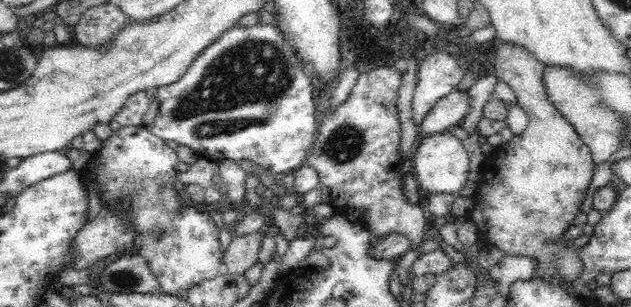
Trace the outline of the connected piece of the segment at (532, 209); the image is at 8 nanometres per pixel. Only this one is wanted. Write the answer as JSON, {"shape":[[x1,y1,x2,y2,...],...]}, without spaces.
{"shape":[[500,43,497,48,493,51,494,64,493,64,493,74,497,77,497,80,501,80,508,84,508,86,512,87,514,94,517,98,517,103,526,109,526,112,529,116,528,126,526,126,526,130,522,132,522,134,514,135,507,143,504,143,500,146,497,158,492,160,492,166,488,166,490,164,490,160,486,162,486,170,488,172,484,172,484,184,480,184,478,188,478,192,474,194,474,217,476,223,478,223,478,228,480,234,484,234,486,237,485,243,492,247,493,250,496,250,502,254,502,256,530,256,537,261,537,270,534,272,534,280,535,278,540,277,542,281,546,281,548,283,552,283,555,285,560,285,560,280,567,280,568,282,574,282,582,272,584,272,584,267,582,267,582,261,580,261,580,257,578,257,578,248,574,246,572,241,563,241,564,234,571,227,572,221,580,212,580,207,585,200,586,191,591,183,591,178,593,175,594,164,593,156,591,150,580,140,578,133,573,129,573,126,567,121,567,118,561,116,561,114,557,111,557,108,551,104,548,100,547,94,545,93,545,86,543,81,543,72,545,69,544,63,538,61,528,49,518,46,512,45,512,43]]}

